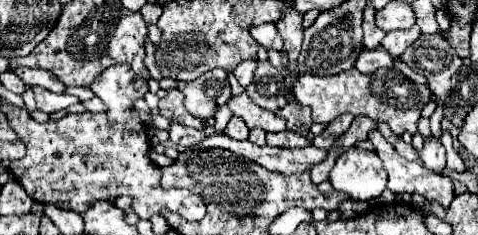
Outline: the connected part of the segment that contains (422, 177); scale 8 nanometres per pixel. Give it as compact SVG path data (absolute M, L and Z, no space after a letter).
M377 131L369 133L369 141L375 145L375 151L385 165L385 171L389 175L387 181L389 191L419 193L427 201L437 201L443 209L449 209L455 191L453 191L453 181L447 175L433 173L417 161L403 159L401 155L397 155L393 145L387 143Z

